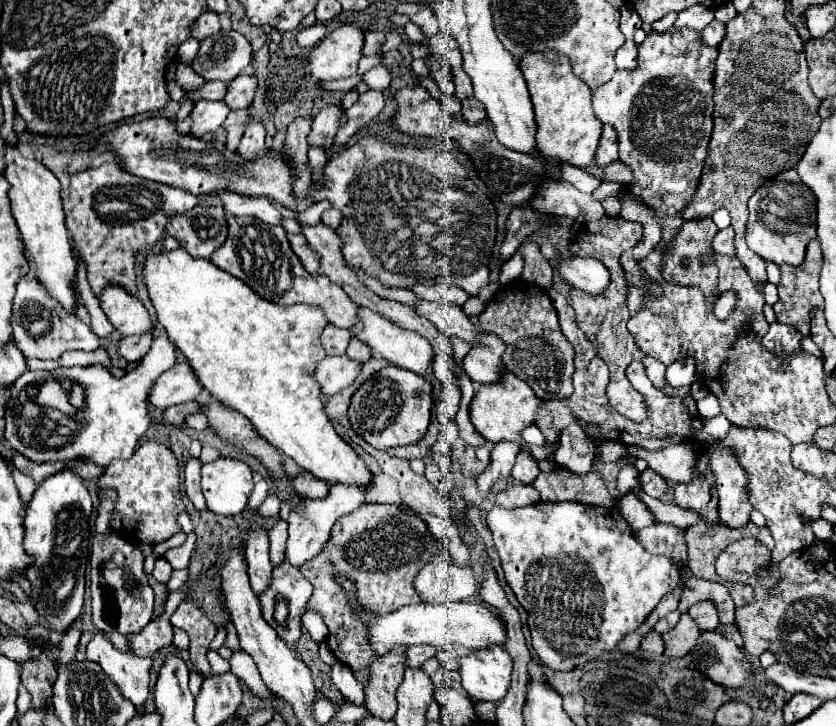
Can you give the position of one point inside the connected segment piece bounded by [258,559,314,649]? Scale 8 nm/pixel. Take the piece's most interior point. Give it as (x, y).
(287, 583)

